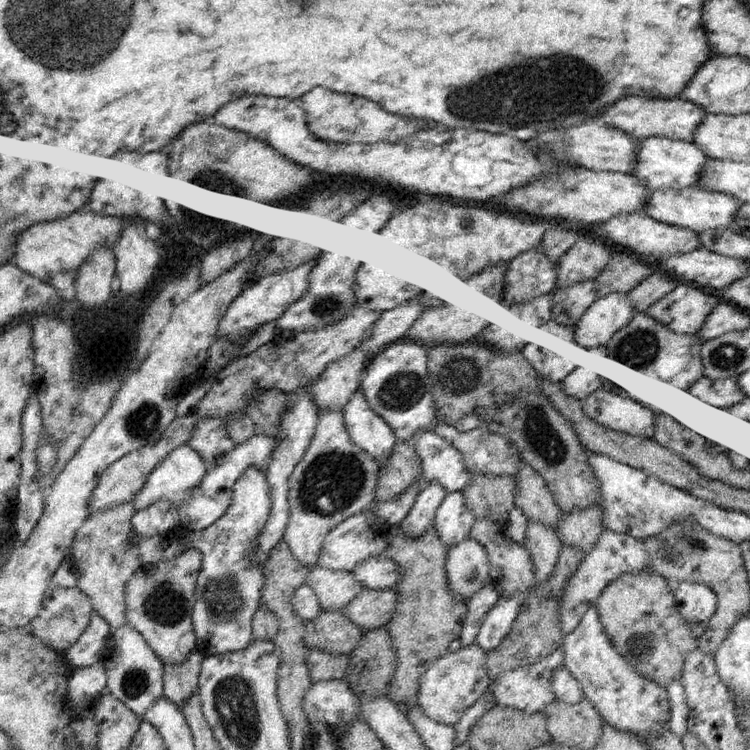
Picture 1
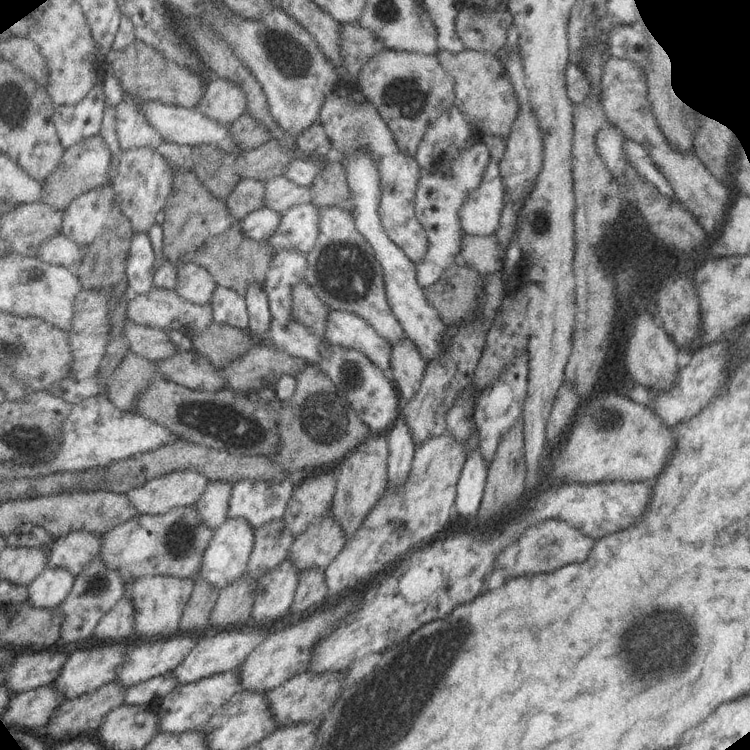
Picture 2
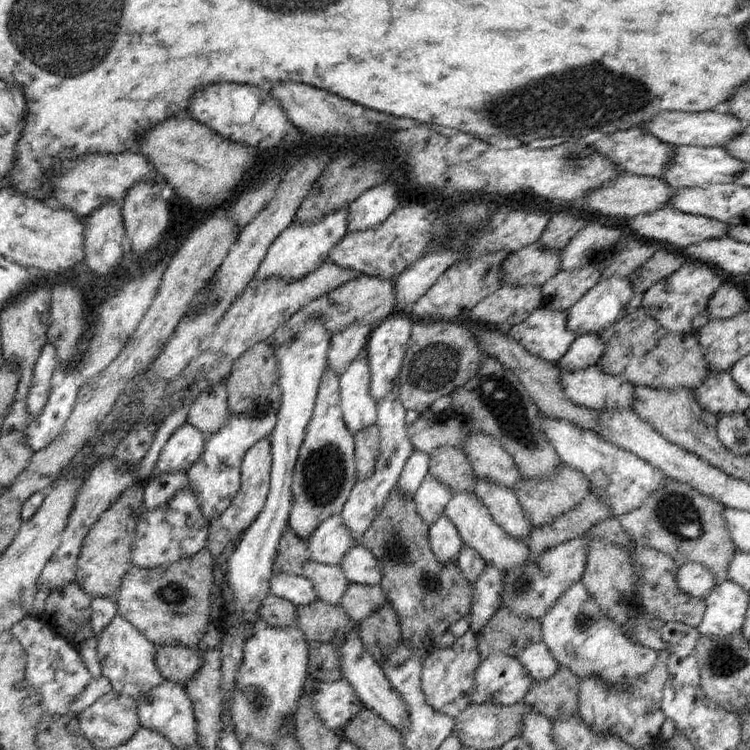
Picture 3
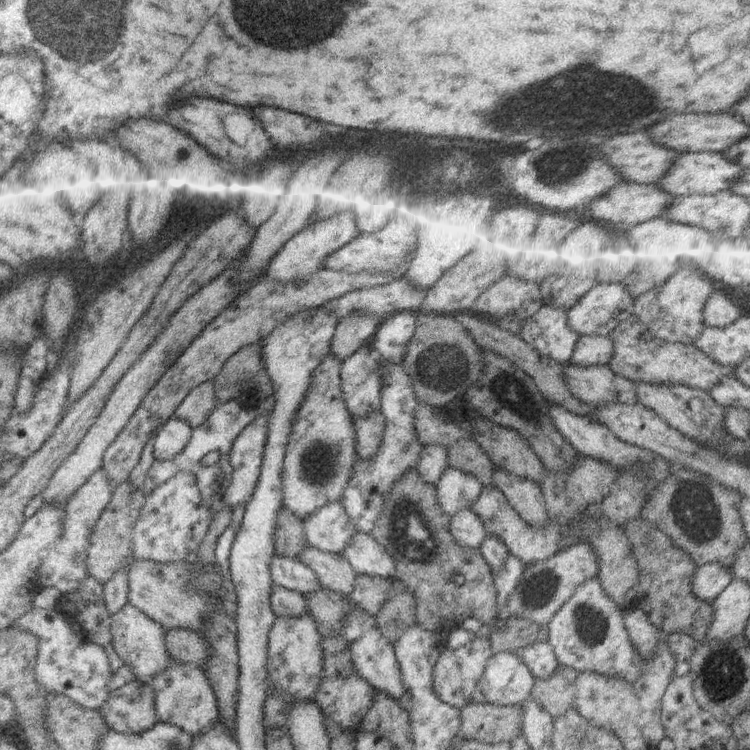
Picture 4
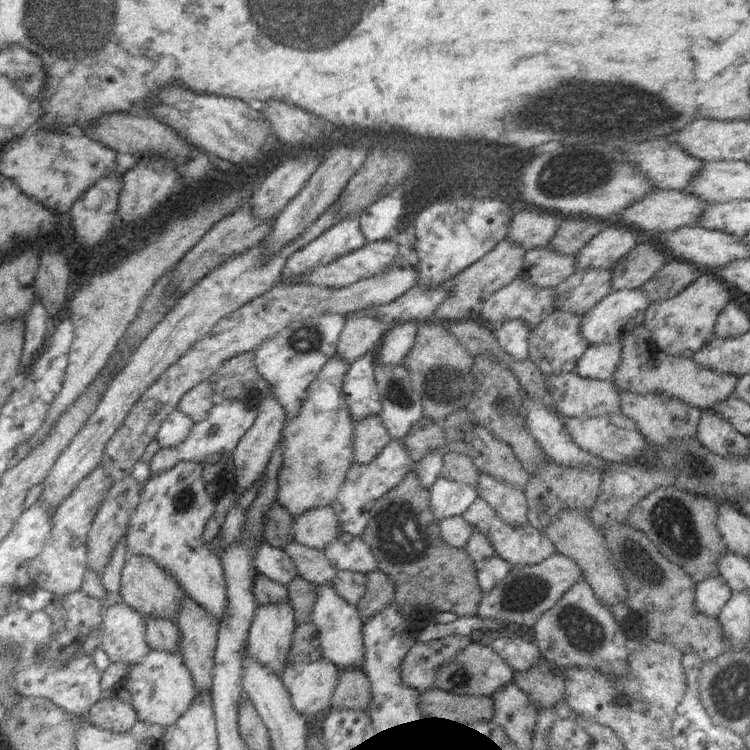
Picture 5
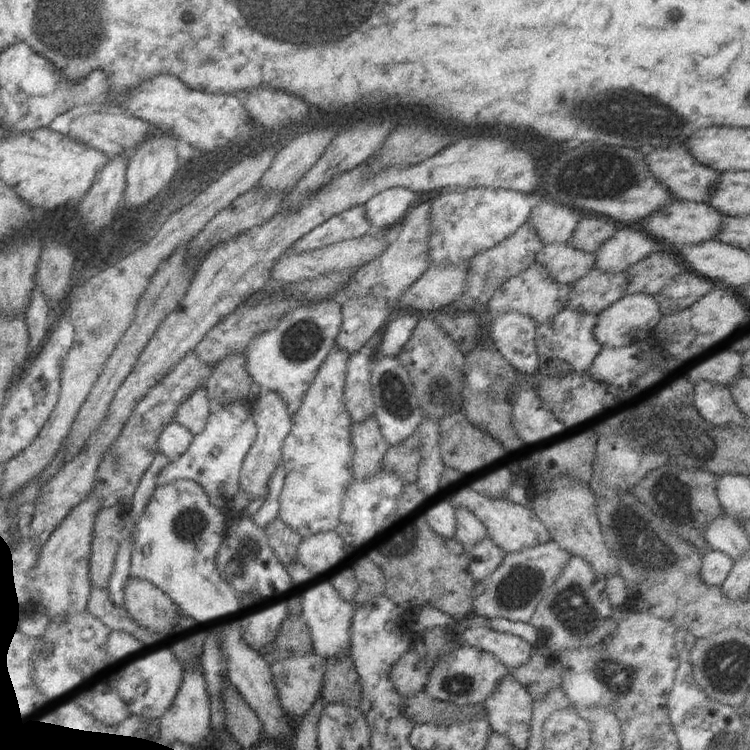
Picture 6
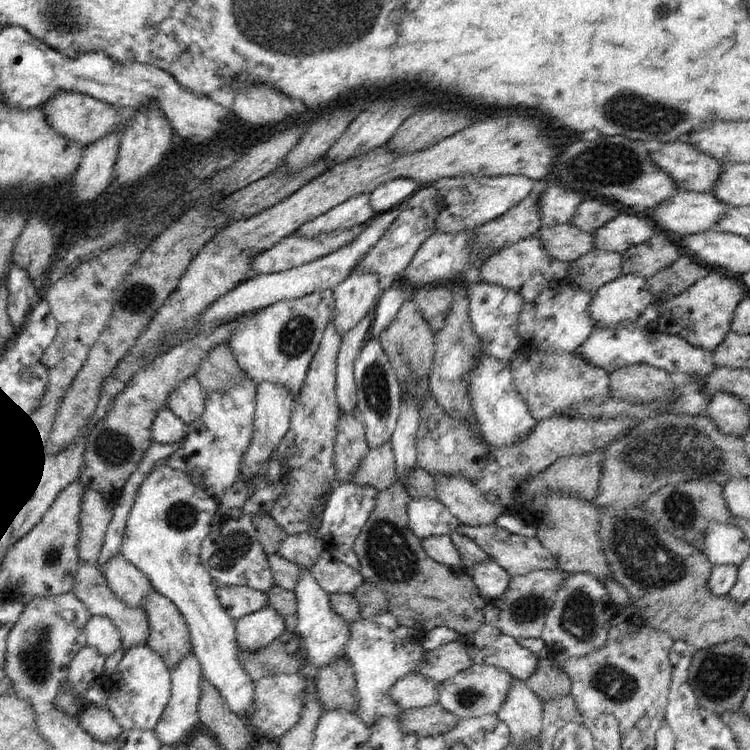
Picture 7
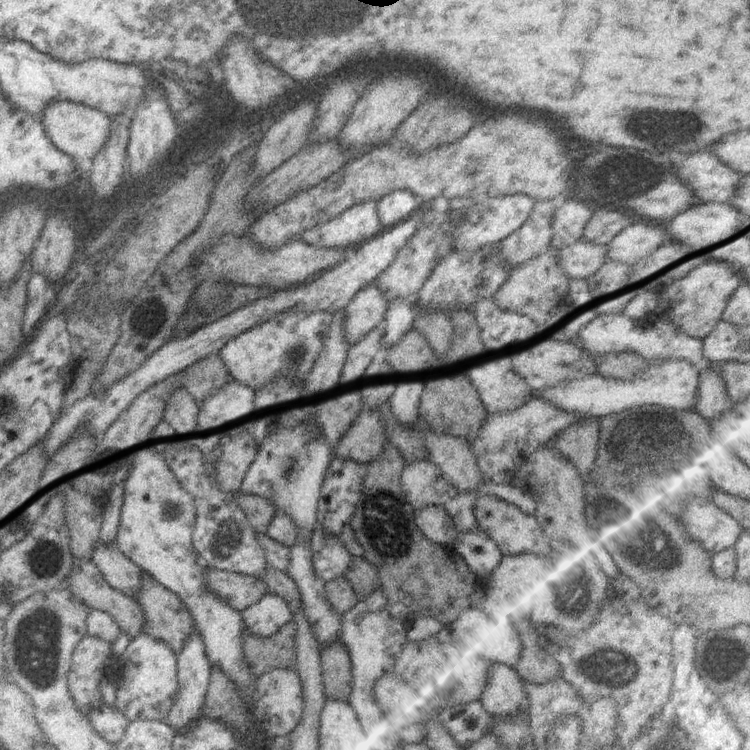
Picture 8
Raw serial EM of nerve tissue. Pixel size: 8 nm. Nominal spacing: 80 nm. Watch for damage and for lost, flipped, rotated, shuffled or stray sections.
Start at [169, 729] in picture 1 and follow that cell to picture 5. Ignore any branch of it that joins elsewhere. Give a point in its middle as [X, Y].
[161, 688]

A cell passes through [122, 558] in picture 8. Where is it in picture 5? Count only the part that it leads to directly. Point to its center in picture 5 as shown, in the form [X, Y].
[154, 593]

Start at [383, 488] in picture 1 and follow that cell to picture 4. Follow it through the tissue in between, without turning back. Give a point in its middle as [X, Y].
[370, 429]

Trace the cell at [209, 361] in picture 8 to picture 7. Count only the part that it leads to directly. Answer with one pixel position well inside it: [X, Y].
[220, 372]

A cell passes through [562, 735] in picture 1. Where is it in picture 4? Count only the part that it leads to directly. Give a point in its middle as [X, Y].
[556, 695]

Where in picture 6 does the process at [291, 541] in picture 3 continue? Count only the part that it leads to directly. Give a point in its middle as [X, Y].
[284, 541]

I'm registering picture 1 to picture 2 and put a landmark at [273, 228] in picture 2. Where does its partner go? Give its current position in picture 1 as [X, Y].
[359, 561]

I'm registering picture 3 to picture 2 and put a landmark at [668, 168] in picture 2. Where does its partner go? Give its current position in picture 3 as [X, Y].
[30, 379]

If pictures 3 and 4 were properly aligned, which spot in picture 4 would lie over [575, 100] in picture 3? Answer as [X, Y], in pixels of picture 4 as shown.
[563, 101]

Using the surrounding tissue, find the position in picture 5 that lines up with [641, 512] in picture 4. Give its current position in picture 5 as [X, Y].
[625, 529]

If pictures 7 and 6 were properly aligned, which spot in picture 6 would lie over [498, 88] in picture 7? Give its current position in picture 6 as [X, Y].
[493, 93]

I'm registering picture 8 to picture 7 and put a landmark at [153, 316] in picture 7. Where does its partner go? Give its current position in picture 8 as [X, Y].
[164, 335]

